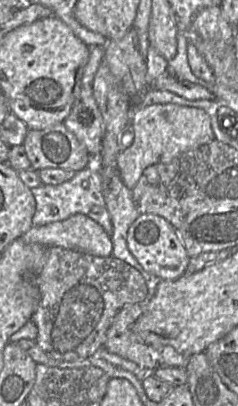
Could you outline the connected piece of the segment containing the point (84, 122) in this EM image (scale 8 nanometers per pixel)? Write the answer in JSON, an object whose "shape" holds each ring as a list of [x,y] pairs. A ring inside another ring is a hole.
{"shape":[[[80,85],[79,95],[63,124],[89,152],[92,158],[89,166],[98,168],[104,122],[93,97],[92,86]]]}

